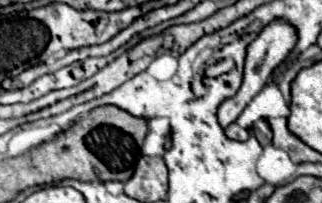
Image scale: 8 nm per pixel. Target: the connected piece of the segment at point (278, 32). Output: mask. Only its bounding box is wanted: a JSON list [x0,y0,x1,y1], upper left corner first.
[216,20,296,128]

